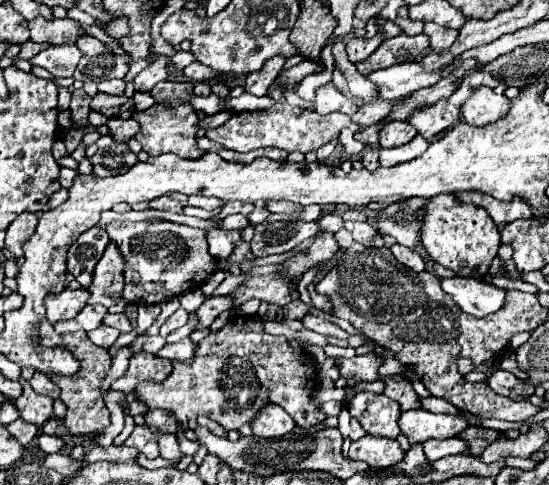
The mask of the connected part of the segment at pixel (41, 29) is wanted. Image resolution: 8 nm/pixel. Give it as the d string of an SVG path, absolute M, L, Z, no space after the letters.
M36 17L30 21L30 39L36 43L76 43L78 37L82 37L82 25L70 17L64 19L44 19L44 17Z

